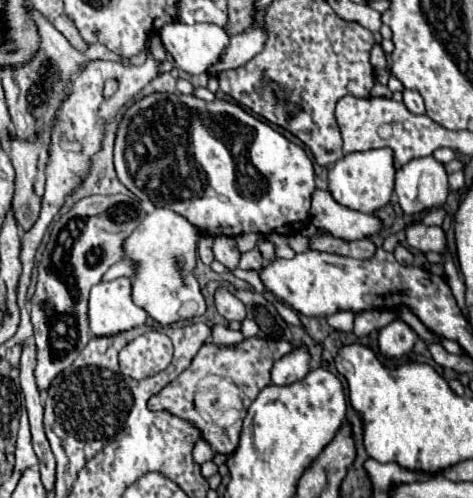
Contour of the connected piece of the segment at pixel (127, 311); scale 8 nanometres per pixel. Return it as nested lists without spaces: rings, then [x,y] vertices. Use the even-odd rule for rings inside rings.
[[[131,279],[99,283],[89,295],[89,329],[93,337],[111,337],[145,323],[147,313],[131,301]]]

